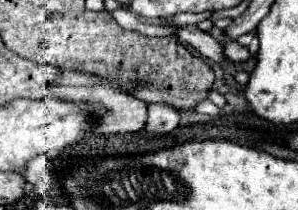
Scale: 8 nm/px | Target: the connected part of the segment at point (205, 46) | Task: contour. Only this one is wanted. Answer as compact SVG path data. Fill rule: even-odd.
M176 26L176 32L174 32L176 38L180 38L182 42L194 46L202 56L214 60L214 62L222 62L224 60L224 54L222 54L222 44L212 38L210 34L198 30L196 26Z

